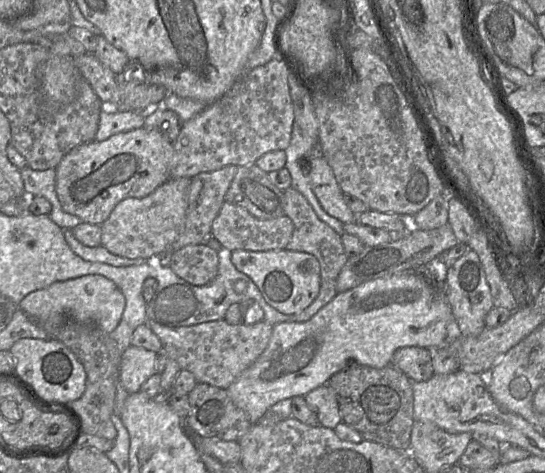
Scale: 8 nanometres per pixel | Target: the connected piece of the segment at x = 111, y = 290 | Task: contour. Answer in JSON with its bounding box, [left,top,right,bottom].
[18,274,125,334]

